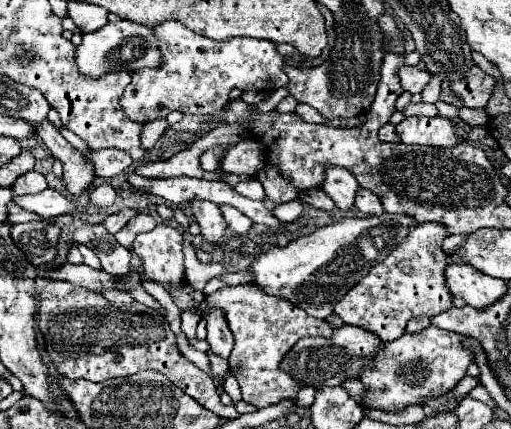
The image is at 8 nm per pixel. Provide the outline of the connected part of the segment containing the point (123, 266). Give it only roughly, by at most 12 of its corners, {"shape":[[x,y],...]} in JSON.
{"shape":[[95,226],[77,228],[73,240],[95,250],[105,272],[129,272],[131,252]]}

